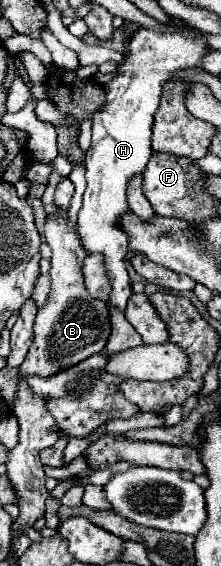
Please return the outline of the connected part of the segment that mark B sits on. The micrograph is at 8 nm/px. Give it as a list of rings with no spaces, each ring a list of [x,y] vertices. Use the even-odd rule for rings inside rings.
[[[68,177],[62,178],[54,195],[54,205],[58,207],[58,215],[46,217],[46,243],[52,247],[52,285],[46,305],[38,311],[34,323],[34,343],[28,349],[24,363],[18,367],[22,377],[38,375],[38,377],[52,377],[60,371],[66,371],[80,361],[102,353],[110,335],[110,315],[104,301],[90,299],[90,293],[84,287],[82,265],[88,255],[84,249],[76,227],[68,225],[68,207],[74,195],[74,185]]]

